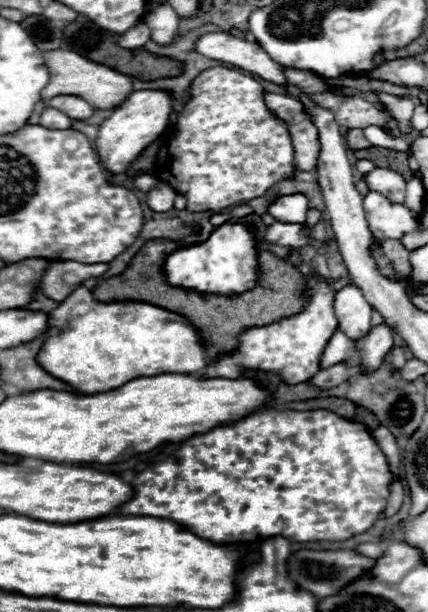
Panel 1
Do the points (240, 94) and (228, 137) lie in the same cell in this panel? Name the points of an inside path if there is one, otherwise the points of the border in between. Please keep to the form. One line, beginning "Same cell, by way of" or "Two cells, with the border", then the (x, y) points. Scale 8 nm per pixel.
Same cell, by way of (236, 105), (229, 130)

